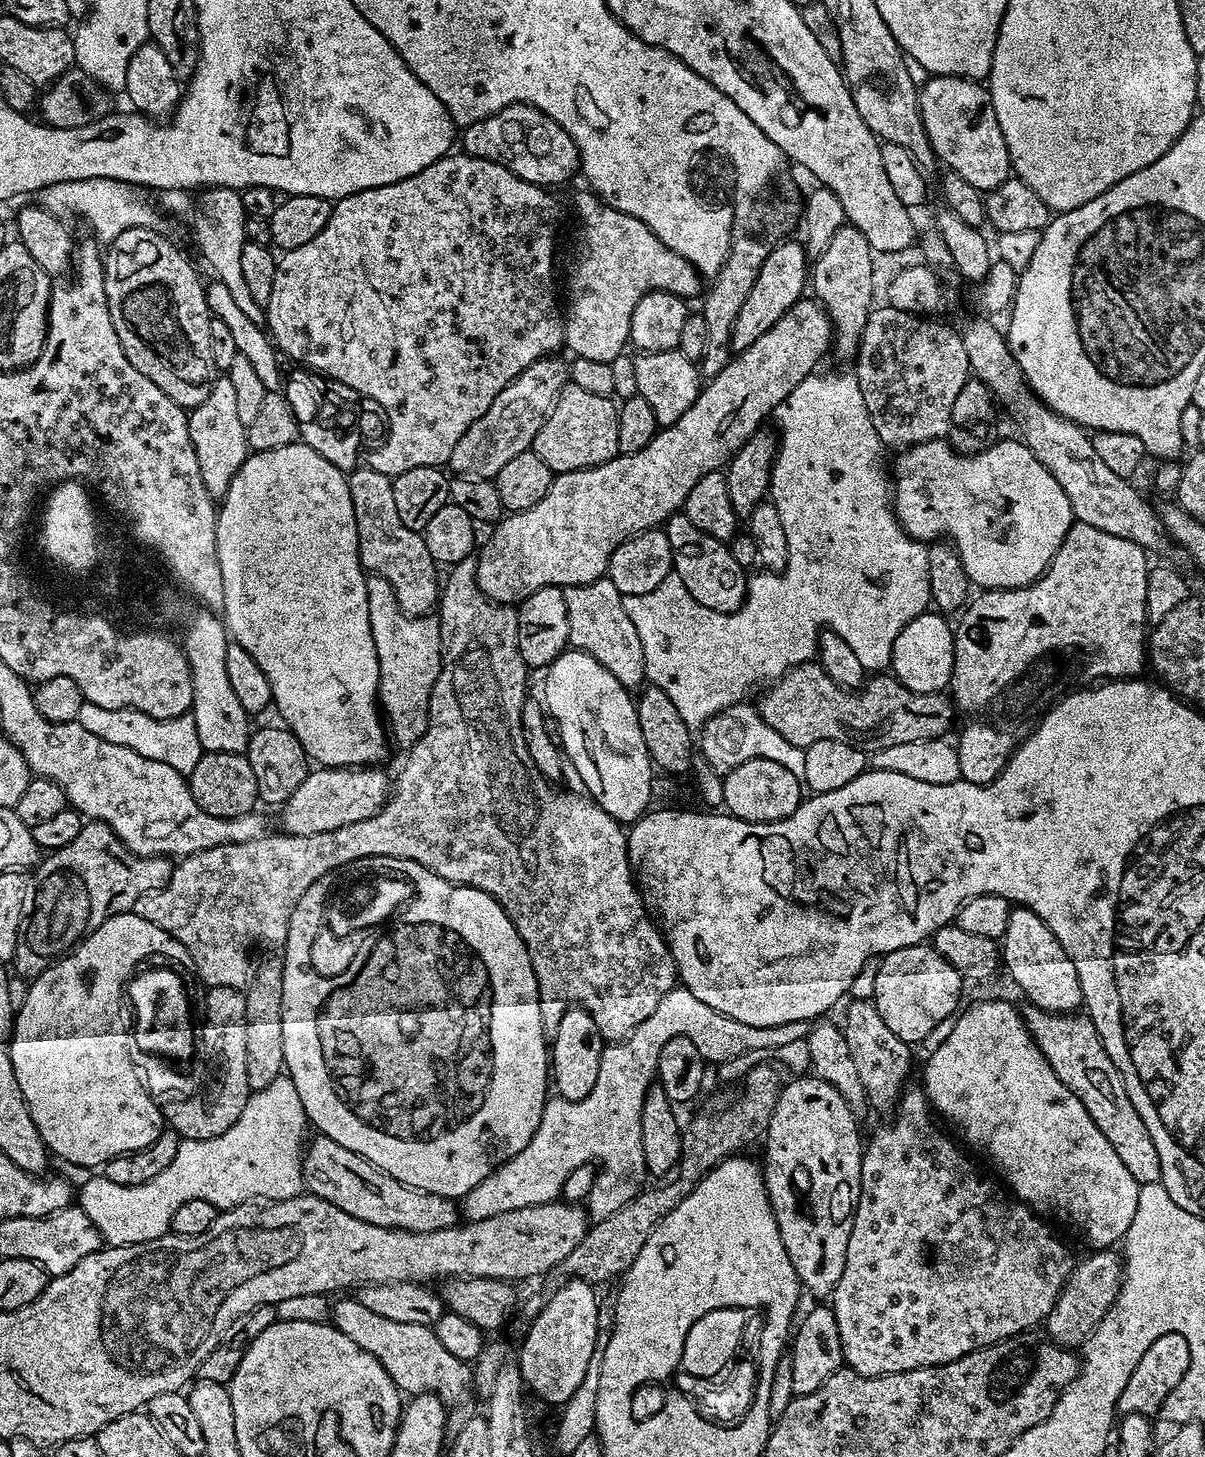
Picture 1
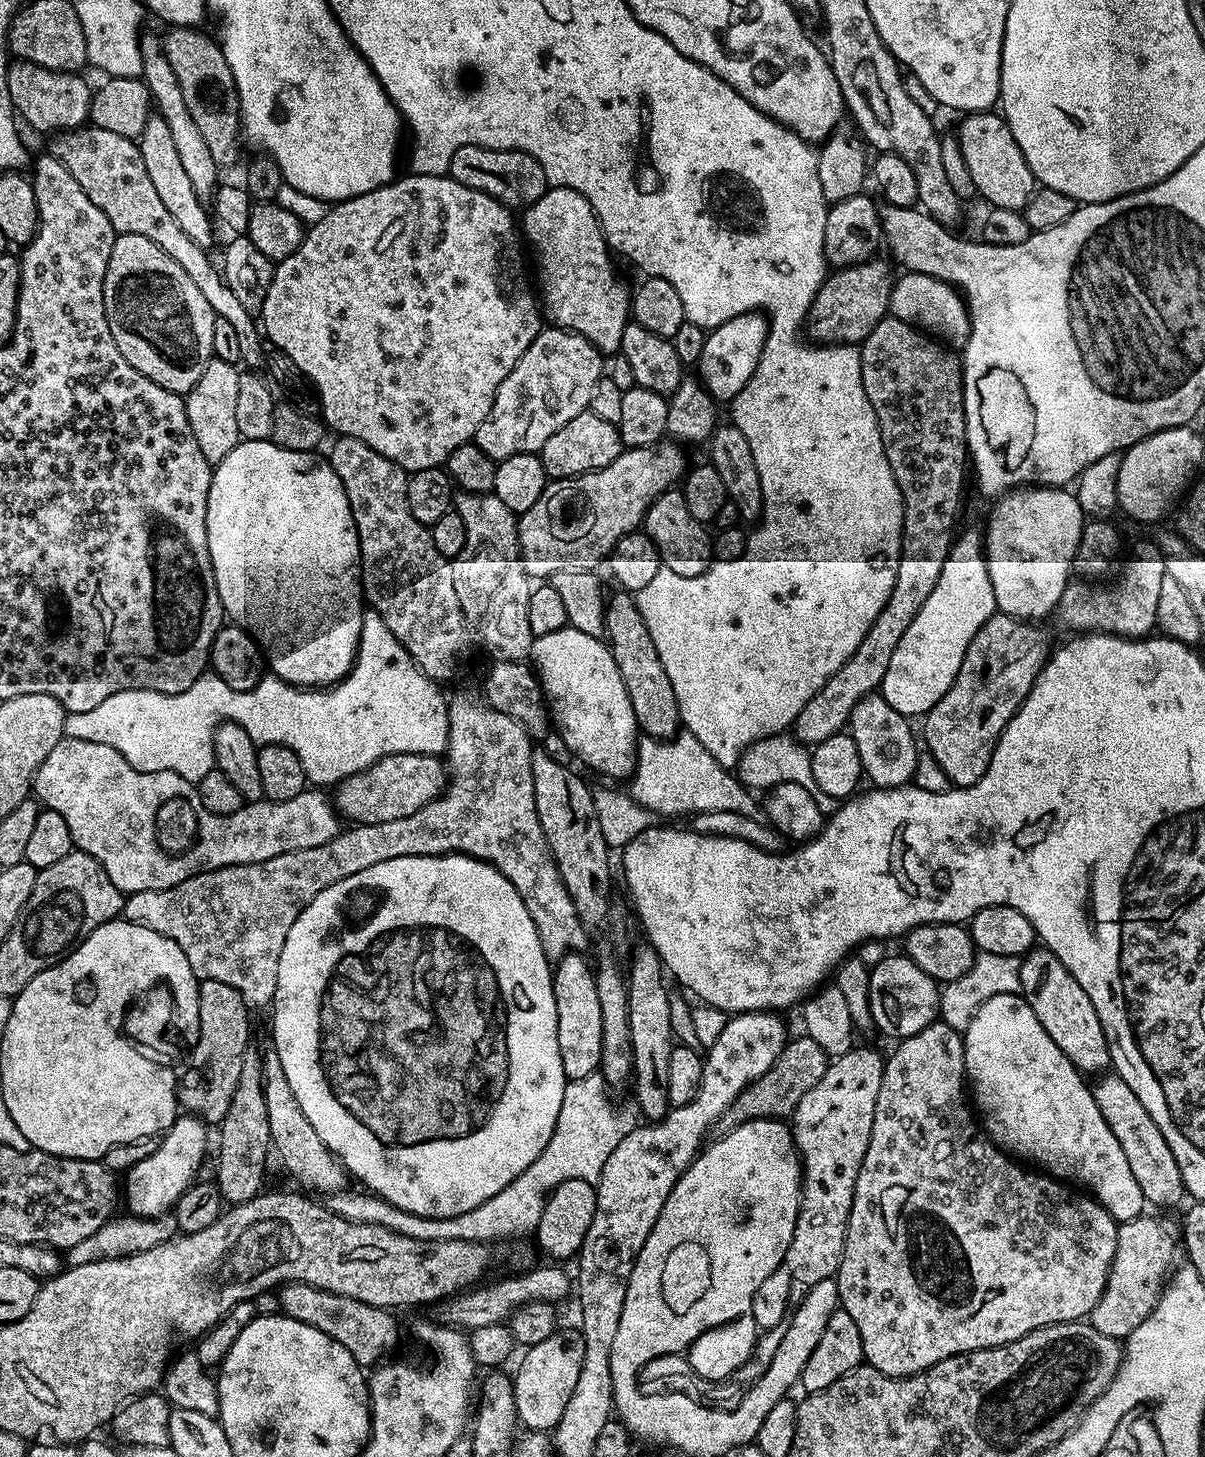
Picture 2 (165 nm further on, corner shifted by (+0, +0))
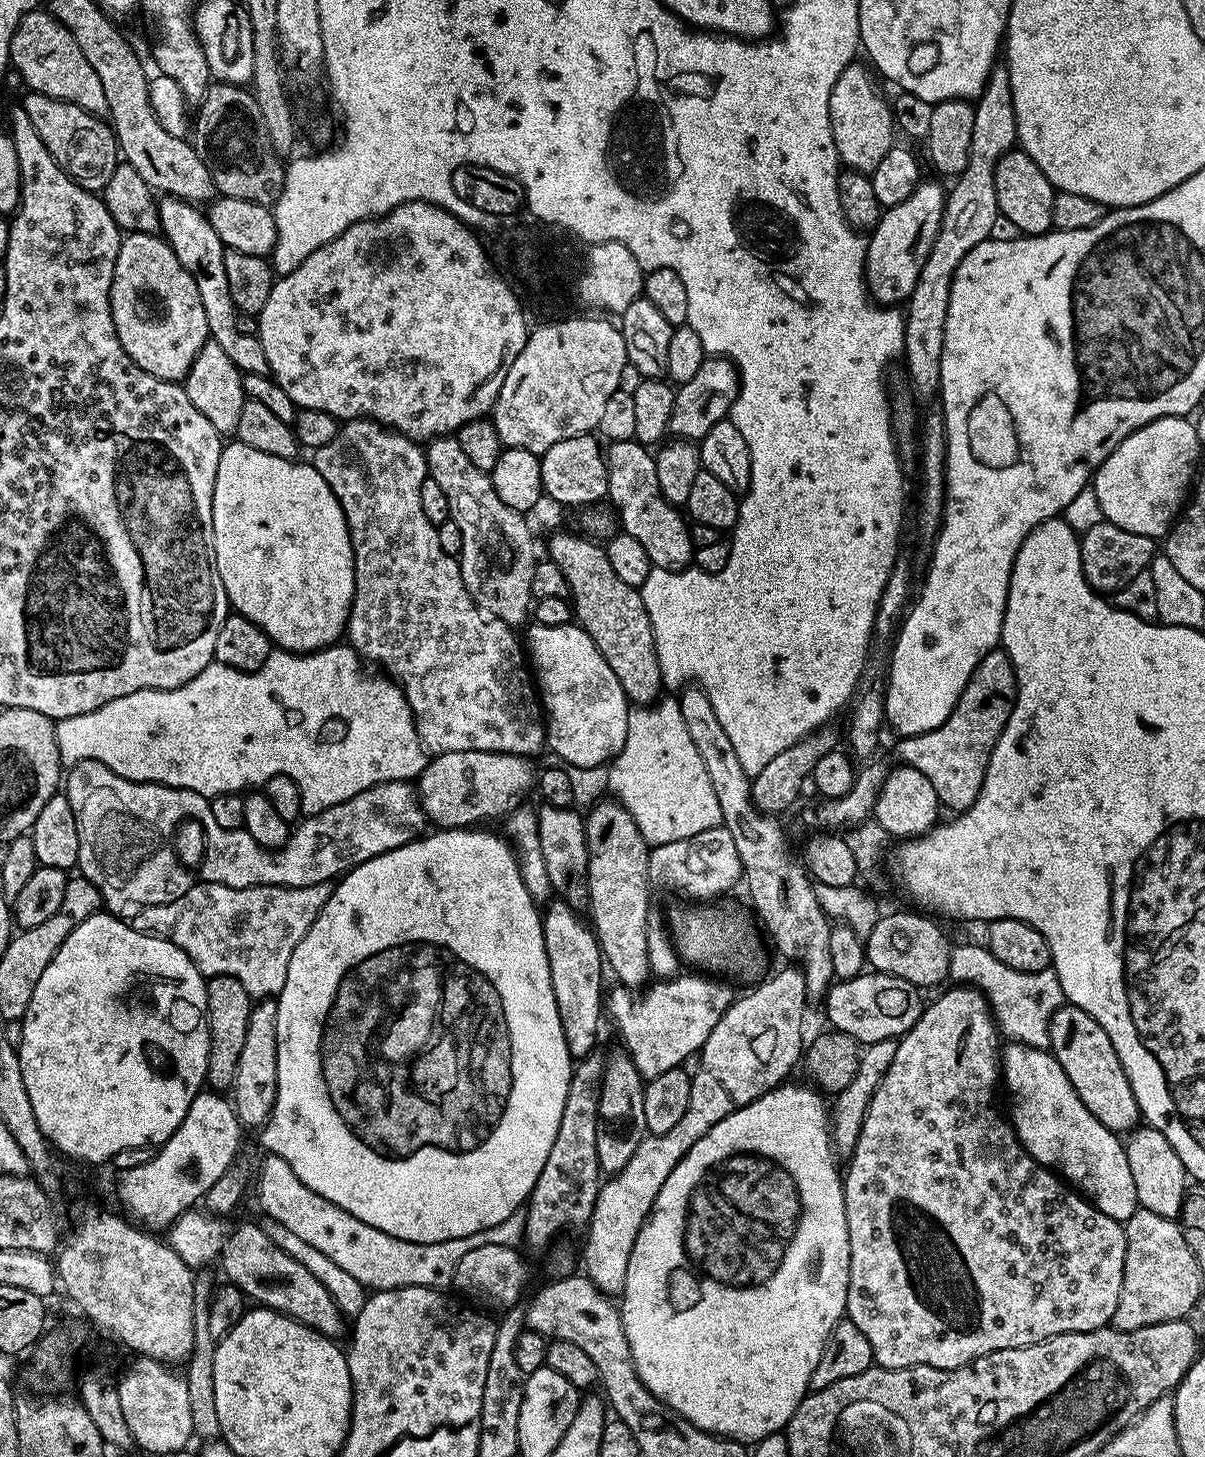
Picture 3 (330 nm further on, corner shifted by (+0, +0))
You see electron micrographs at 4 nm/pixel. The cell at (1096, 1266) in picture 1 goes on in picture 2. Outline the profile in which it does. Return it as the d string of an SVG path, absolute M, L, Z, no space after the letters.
M1148 1214L1140 1215L1137 1220L1123 1221L1117 1227L1116 1252L1108 1267L1104 1291L1096 1299L1090 1313L1090 1327L1097 1337L1126 1338L1148 1317L1153 1305L1160 1299L1162 1281L1169 1271L1171 1260L1172 1240L1167 1230L1158 1221L1151 1220Z

